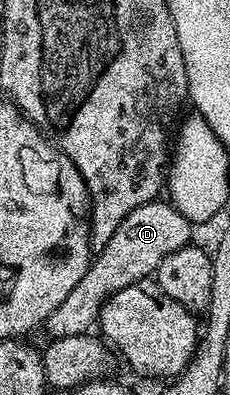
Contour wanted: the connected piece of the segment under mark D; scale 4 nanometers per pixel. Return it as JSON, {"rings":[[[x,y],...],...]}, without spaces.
{"rings":[[[165,200],[148,202],[135,208],[135,212],[127,212],[119,228],[115,228],[111,240],[107,240],[107,244],[96,251],[87,272],[83,272],[83,280],[71,288],[71,296],[67,296],[67,300],[63,300],[63,304],[59,304],[59,308],[47,316],[43,330],[49,333],[50,339],[79,336],[92,331],[100,319],[106,300],[115,296],[115,292],[156,275],[159,264],[165,257],[194,241],[193,230],[194,223],[187,221]]]}

